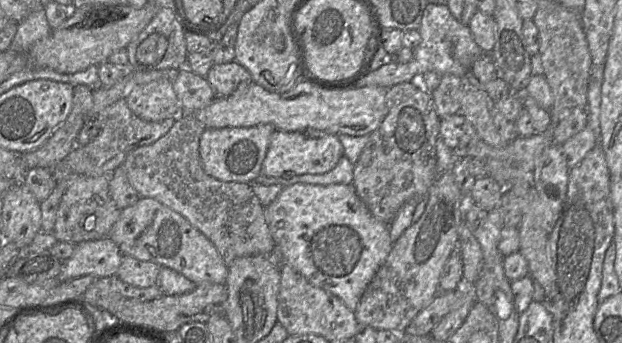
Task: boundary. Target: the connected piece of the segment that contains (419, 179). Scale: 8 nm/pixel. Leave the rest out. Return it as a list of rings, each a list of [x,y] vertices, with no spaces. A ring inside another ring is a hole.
[[[403,82],[403,83],[399,83],[388,88],[387,93],[386,93],[386,105],[388,108],[387,115],[385,116],[385,118],[379,125],[379,127],[376,130],[374,130],[372,133],[370,133],[368,142],[363,148],[358,161],[354,165],[352,185],[354,186],[358,197],[364,202],[364,204],[367,206],[369,211],[372,213],[372,215],[378,220],[389,225],[389,232],[390,232],[390,223],[394,219],[395,215],[397,214],[401,206],[409,199],[425,198],[428,194],[430,187],[432,186],[436,178],[438,177],[437,158],[436,158],[436,141],[439,137],[441,118],[436,112],[434,101],[431,94],[427,92],[420,85],[419,82]]]

